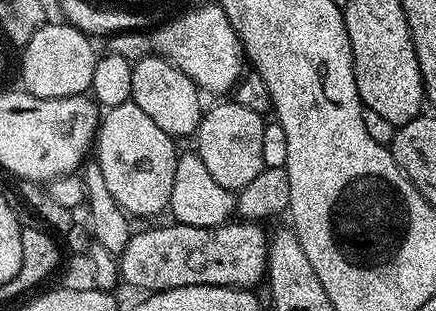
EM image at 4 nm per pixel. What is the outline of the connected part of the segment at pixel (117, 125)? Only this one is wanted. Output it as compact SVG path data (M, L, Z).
M131 99L105 109L97 126L95 164L103 171L107 191L130 218L153 217L170 208L179 149Z

